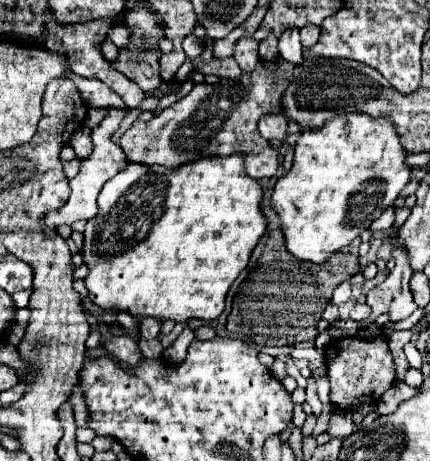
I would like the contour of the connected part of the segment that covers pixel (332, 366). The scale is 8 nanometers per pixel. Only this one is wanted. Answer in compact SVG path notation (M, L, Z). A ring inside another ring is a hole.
M384 336L362 340L362 338L340 338L328 344L328 380L330 380L330 398L342 410L356 408L362 400L376 404L380 396L394 384L394 359L388 340Z

